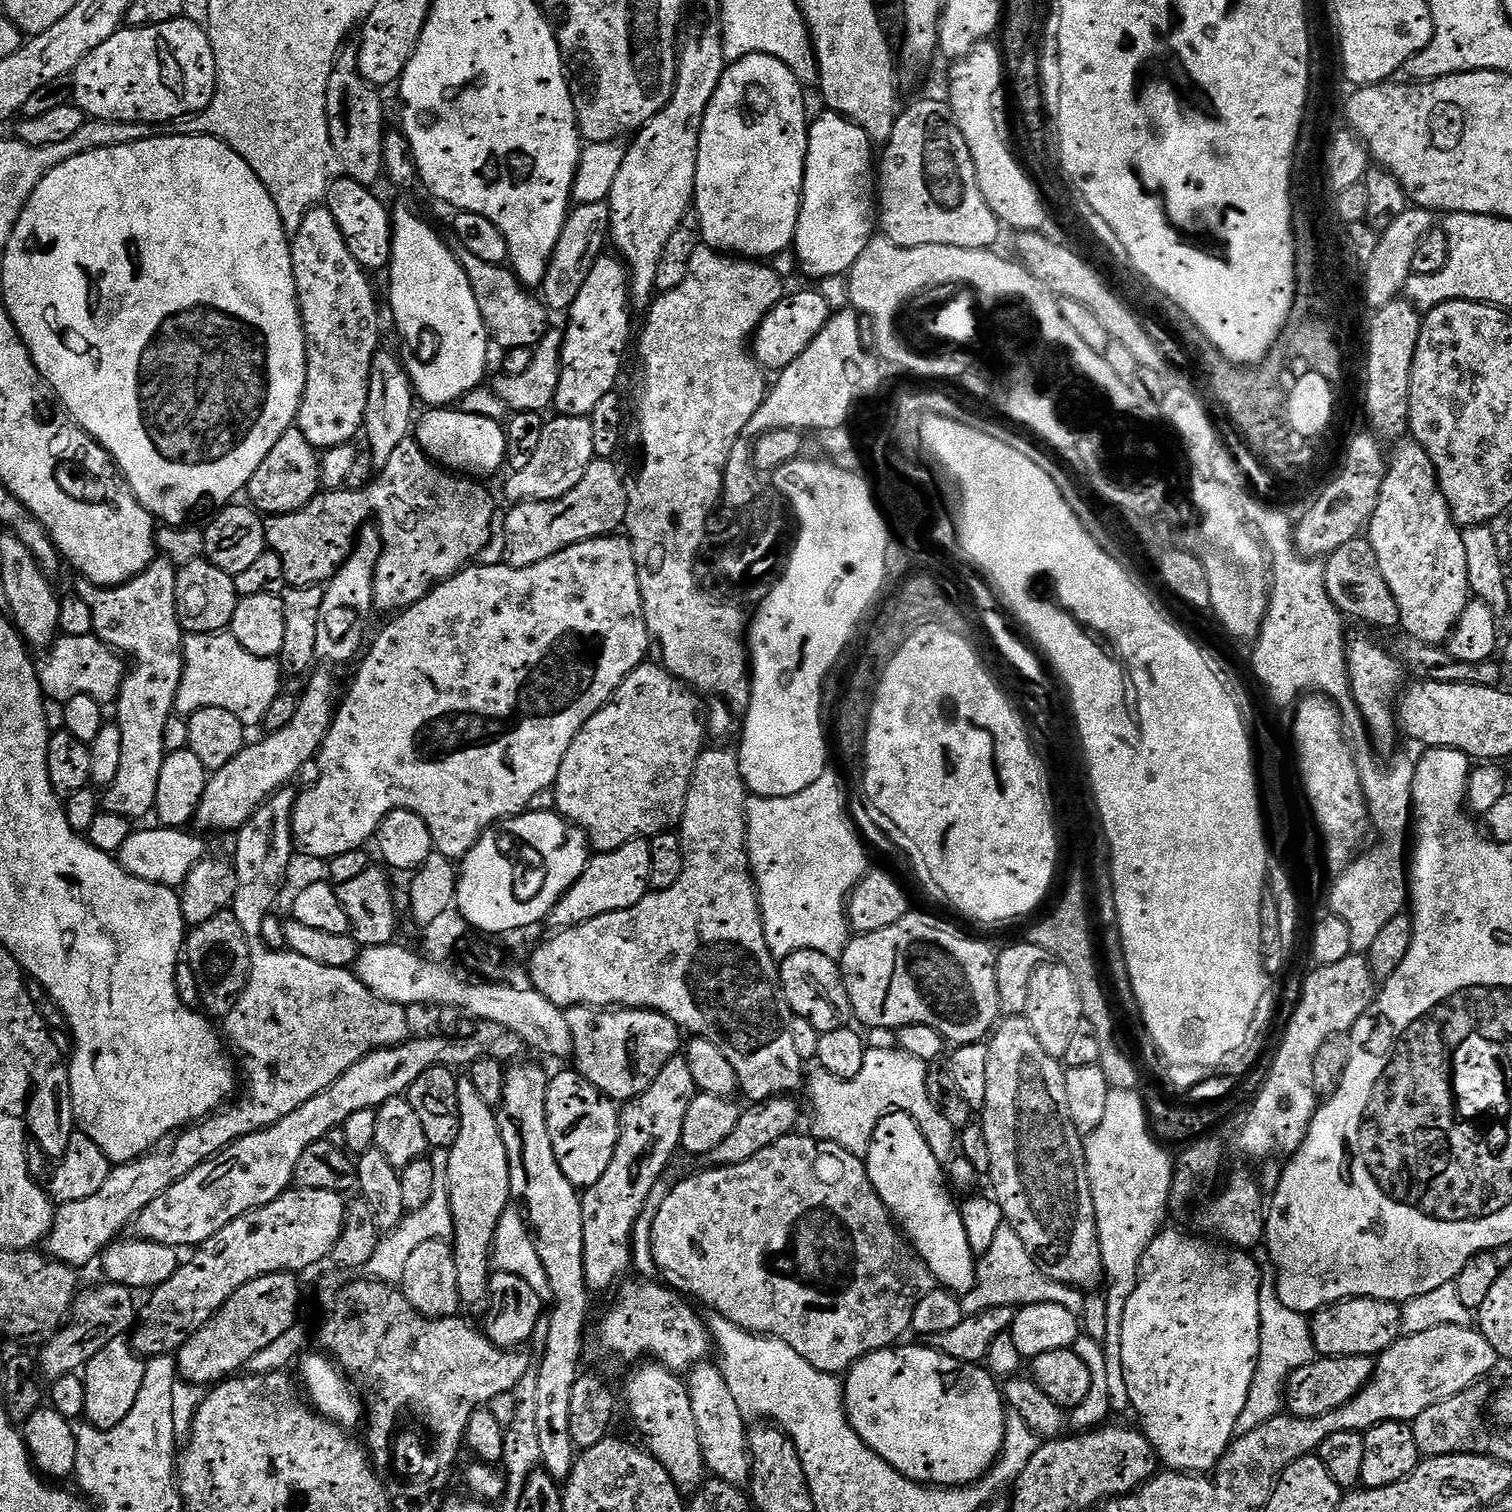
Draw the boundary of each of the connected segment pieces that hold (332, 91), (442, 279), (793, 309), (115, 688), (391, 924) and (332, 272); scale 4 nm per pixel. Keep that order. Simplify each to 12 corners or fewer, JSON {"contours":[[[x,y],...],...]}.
{"contours":[[[345,43],[326,114],[341,169],[375,185],[384,166],[384,104]],[[391,213],[388,304],[415,395],[485,383],[490,337],[455,251]],[[820,292],[785,295],[756,327],[754,359],[783,370],[830,315]],[[94,634],[61,635],[38,668],[45,697],[120,695],[125,661]],[[357,850],[333,856],[330,883],[357,945],[397,939],[389,873]],[[327,206],[291,237],[317,450],[361,435],[380,312]]]}

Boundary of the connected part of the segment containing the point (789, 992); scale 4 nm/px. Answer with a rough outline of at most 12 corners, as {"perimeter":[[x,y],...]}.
{"perimeter":[[818,950],[779,961],[793,1016],[819,1032],[853,1019],[840,965]]}

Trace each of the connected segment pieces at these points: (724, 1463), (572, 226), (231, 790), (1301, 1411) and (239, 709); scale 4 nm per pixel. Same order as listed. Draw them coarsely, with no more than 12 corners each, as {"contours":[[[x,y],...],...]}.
{"contours":[[[715,1363],[687,1373],[704,1467],[752,1478],[746,1417]],[[580,202],[568,213],[542,285],[553,313],[578,298],[604,202]],[[313,671],[286,730],[208,777],[195,823],[235,833],[317,759],[336,684]],[[1320,1356],[1288,1375],[1287,1411],[1330,1414],[1368,1385],[1371,1356]],[[227,631],[197,632],[196,692],[184,667],[175,711],[230,710],[263,725],[282,691],[279,659]]]}

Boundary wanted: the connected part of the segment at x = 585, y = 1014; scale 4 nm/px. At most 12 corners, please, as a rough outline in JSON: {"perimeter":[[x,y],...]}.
{"perimeter":[[642,1008],[565,1011],[575,1071],[613,1102],[651,1088],[681,1029]]}

